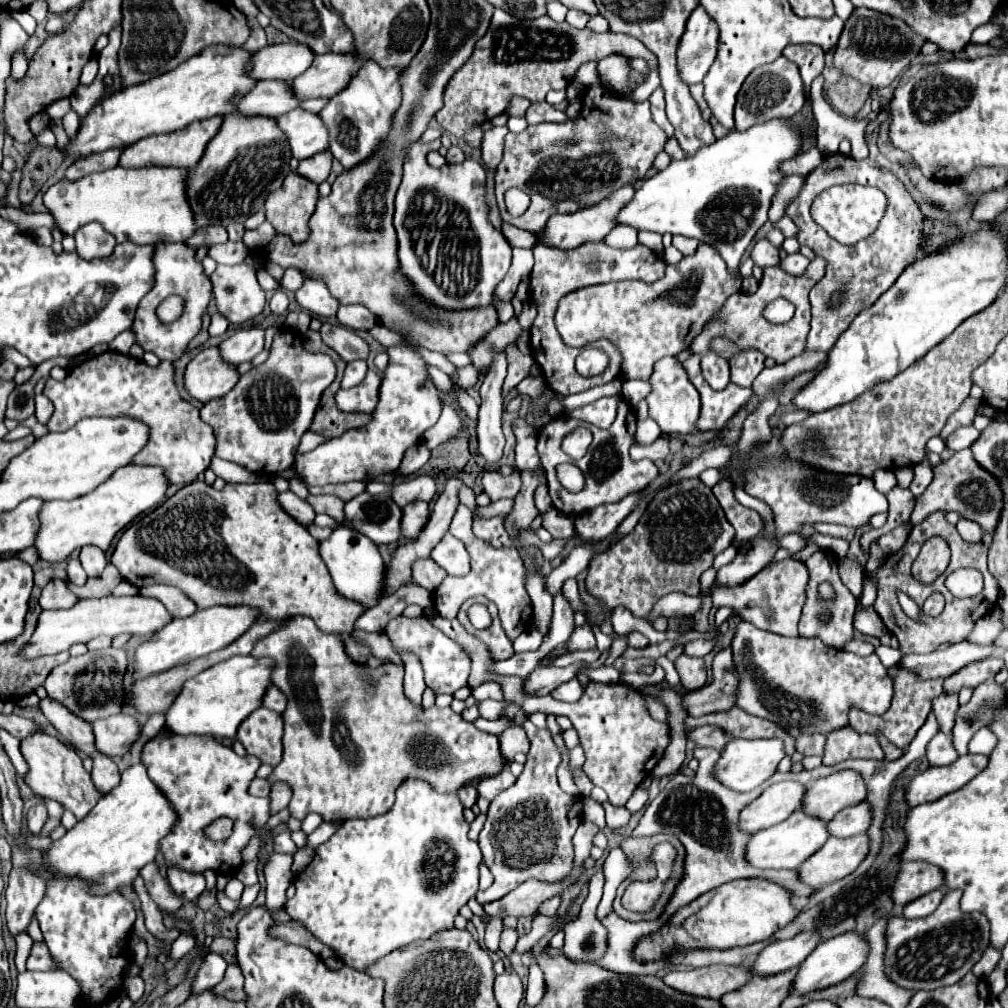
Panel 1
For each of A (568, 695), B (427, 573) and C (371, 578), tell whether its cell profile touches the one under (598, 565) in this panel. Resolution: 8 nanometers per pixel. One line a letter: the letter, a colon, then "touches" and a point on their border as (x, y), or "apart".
A: apart
B: apart
C: apart

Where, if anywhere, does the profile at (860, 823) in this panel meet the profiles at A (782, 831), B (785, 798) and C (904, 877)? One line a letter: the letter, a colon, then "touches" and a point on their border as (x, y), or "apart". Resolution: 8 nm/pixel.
A: touches (827, 829)
B: apart
C: apart

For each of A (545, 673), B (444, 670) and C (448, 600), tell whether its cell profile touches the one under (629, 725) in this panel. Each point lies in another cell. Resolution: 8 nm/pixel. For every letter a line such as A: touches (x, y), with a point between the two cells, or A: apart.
A: touches (532, 694)
B: touches (446, 635)
C: touches (441, 615)

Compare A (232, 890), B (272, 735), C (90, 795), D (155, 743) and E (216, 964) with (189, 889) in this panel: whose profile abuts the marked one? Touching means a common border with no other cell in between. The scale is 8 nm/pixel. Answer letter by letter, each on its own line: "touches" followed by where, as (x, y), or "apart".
A: apart
B: apart
C: apart
D: touches (185, 870)
E: apart

